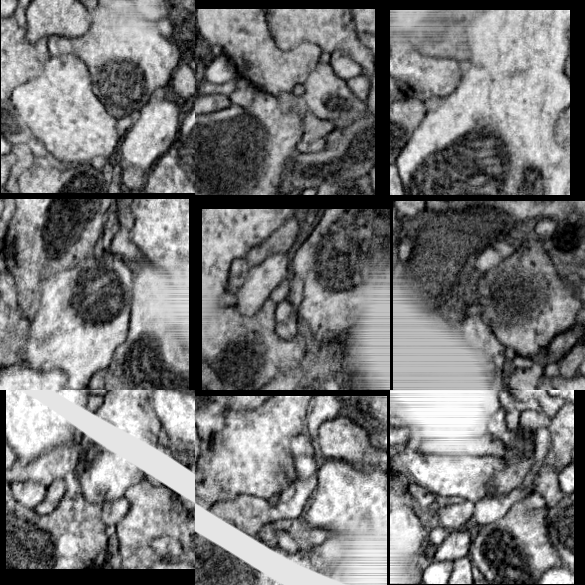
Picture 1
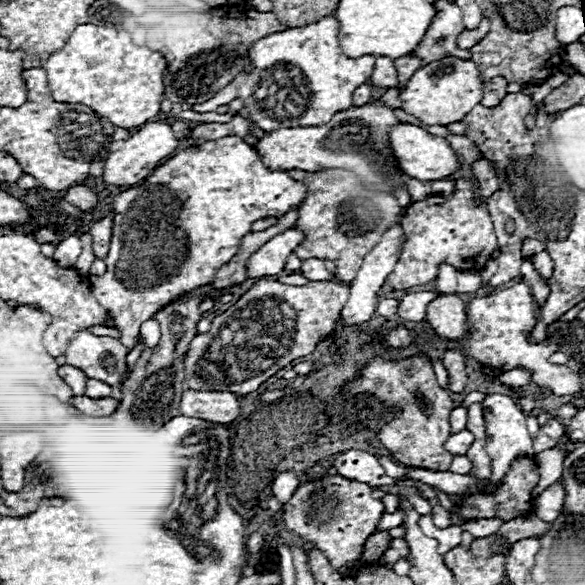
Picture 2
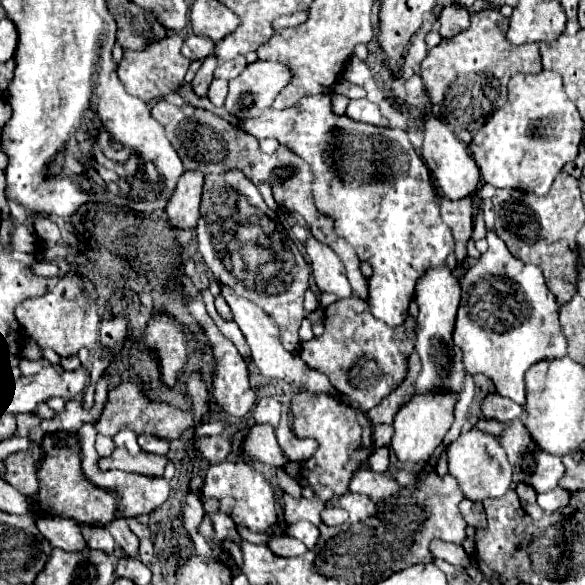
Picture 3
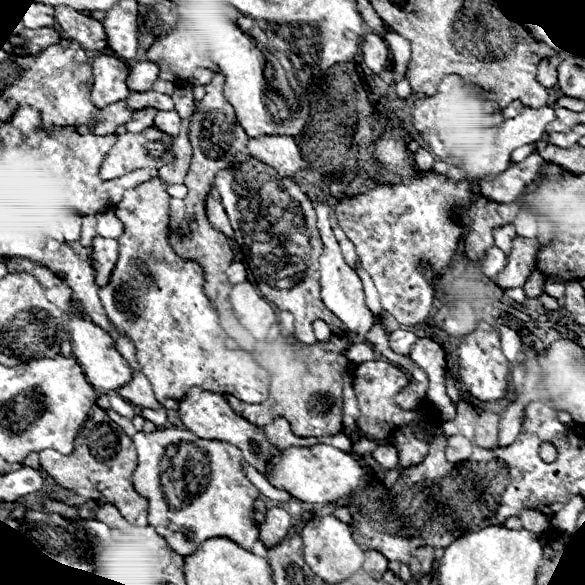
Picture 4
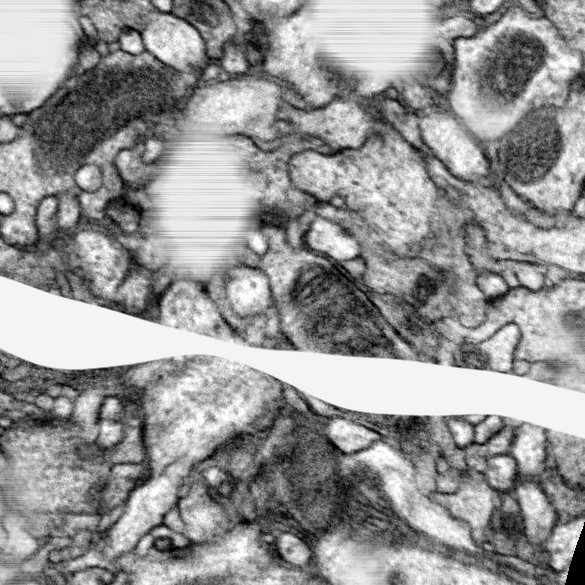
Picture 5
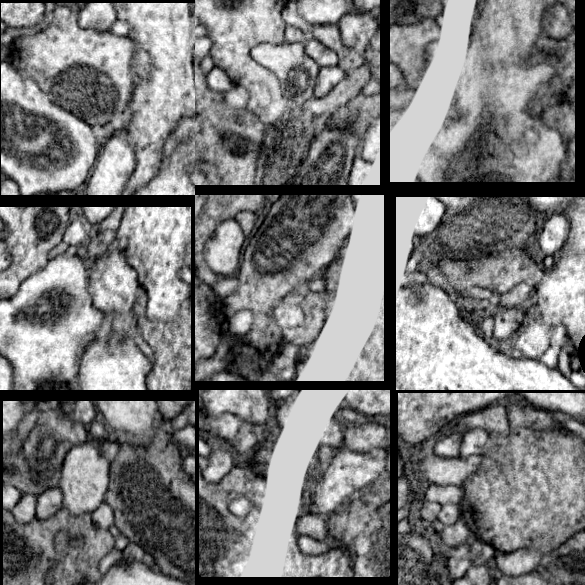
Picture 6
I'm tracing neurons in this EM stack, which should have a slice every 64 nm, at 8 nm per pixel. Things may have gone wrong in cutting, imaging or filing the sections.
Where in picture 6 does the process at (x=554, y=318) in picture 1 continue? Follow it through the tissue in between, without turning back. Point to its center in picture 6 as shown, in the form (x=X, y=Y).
(x=535, y=341)

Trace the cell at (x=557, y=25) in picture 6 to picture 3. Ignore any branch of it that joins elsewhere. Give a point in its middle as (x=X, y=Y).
(x=0, y=38)

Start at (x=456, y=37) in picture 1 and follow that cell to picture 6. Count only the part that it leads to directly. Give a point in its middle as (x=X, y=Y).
(x=405, y=9)

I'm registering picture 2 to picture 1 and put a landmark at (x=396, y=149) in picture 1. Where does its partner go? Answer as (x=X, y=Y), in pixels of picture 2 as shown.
(x=164, y=419)

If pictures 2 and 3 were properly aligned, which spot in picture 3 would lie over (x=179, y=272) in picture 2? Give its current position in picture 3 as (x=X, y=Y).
(x=323, y=183)

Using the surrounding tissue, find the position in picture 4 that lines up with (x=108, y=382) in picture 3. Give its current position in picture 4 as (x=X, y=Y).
(x=469, y=190)

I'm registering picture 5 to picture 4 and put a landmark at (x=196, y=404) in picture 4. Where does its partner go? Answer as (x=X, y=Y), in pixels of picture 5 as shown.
(x=352, y=133)

